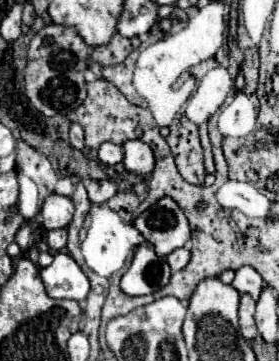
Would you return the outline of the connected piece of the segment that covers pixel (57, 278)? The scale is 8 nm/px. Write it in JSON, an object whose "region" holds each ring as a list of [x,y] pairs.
{"region":[[[57,253],[47,269],[39,269],[49,297],[83,301],[89,295],[89,279],[67,253]]]}

